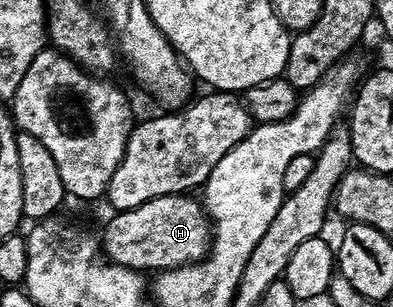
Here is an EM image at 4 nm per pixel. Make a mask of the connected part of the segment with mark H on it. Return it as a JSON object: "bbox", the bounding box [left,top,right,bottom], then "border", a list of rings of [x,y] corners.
{"bbox":[102,192,212,274],"border":[[[175,192],[125,212],[117,211],[116,217],[102,232],[102,252],[113,264],[133,268],[141,274],[164,272],[167,268],[180,268],[204,259],[212,243],[212,225],[203,203],[195,195]]]}

